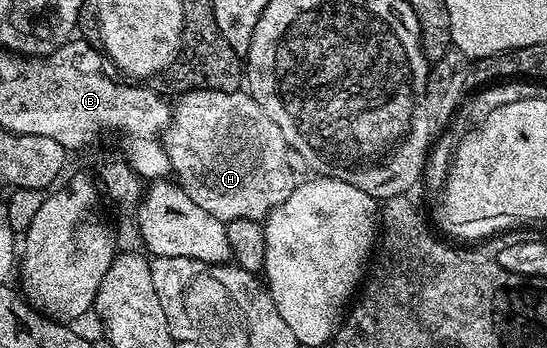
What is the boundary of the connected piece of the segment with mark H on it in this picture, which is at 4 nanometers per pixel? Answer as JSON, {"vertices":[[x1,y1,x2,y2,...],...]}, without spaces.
{"vertices":[[247,90,239,91,188,91,181,94,175,101,170,111,170,122,162,132,162,146,165,153,168,154,168,166,171,174,174,176,175,182,190,197,190,201,194,201,194,205,202,205,202,209,206,209,206,213,214,213,214,217,222,220,230,219,258,219,263,220,272,208,277,207,288,194,292,192,294,186,294,173,288,164,290,148,286,137,282,137,282,129,278,129,278,125,274,125,274,121,270,121,270,117,266,117,266,113,262,113,262,109,258,105,258,101,254,101]]}

